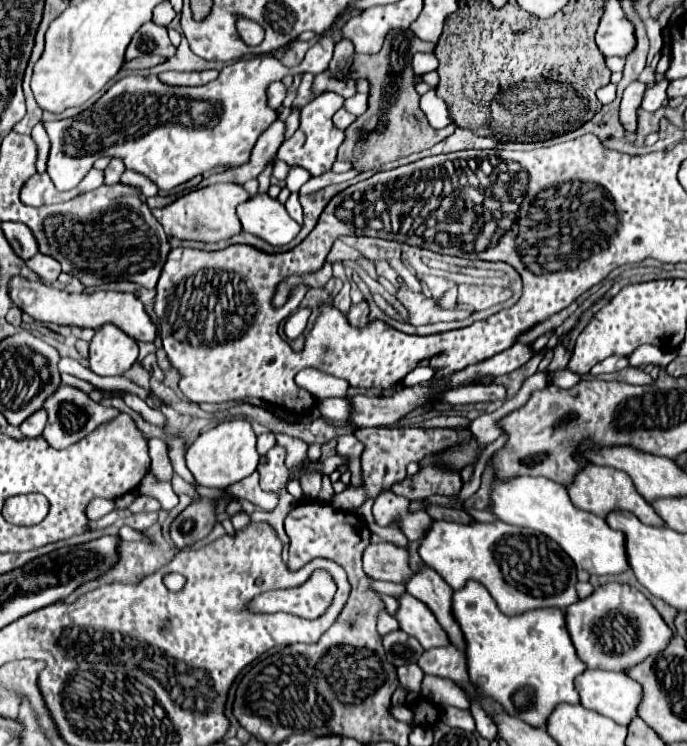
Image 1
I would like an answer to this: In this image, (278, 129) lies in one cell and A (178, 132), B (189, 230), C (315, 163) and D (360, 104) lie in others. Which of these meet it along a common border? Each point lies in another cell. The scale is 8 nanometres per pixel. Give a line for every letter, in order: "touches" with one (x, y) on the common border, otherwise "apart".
A: touches (250, 154)
B: touches (226, 182)
C: touches (279, 147)
D: apart

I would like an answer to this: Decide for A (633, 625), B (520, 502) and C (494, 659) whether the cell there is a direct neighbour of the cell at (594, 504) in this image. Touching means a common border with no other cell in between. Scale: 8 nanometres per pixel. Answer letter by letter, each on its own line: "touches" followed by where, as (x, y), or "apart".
A: apart
B: touches (580, 508)
C: apart

